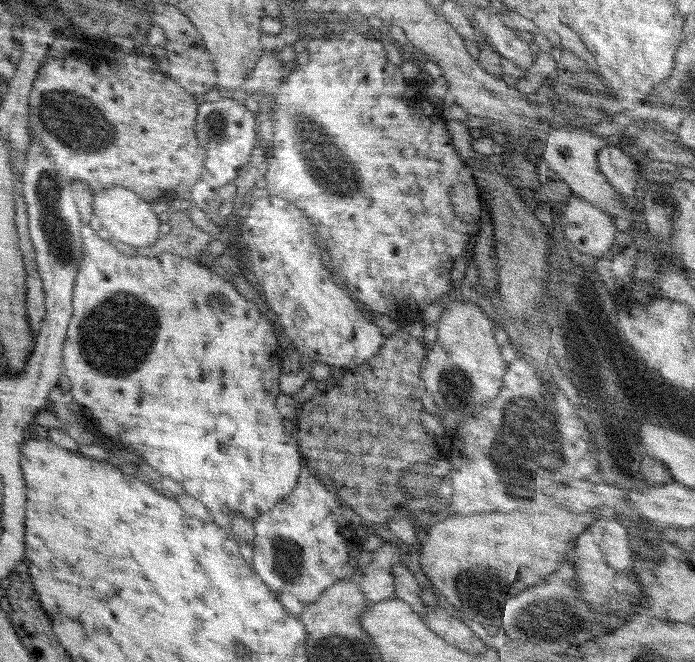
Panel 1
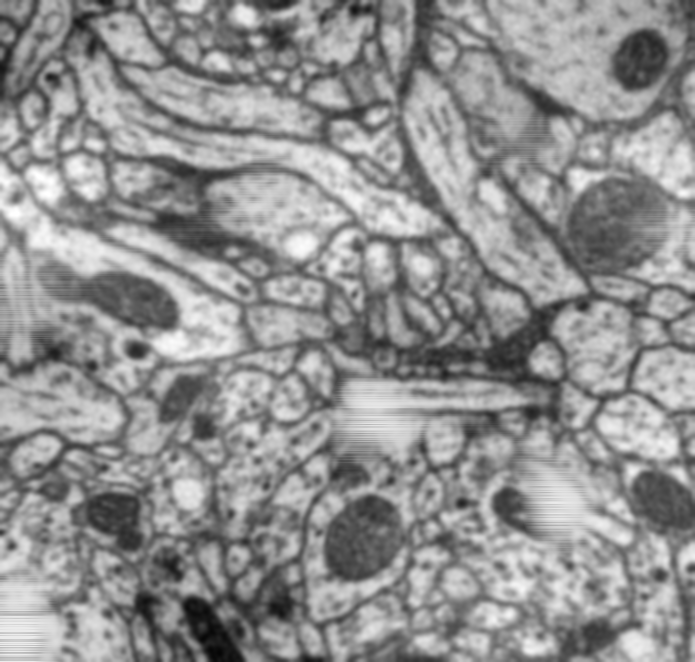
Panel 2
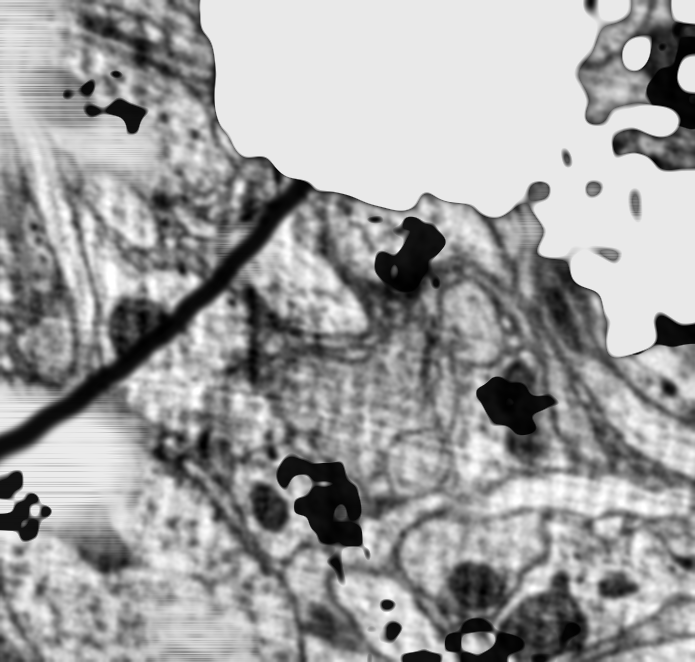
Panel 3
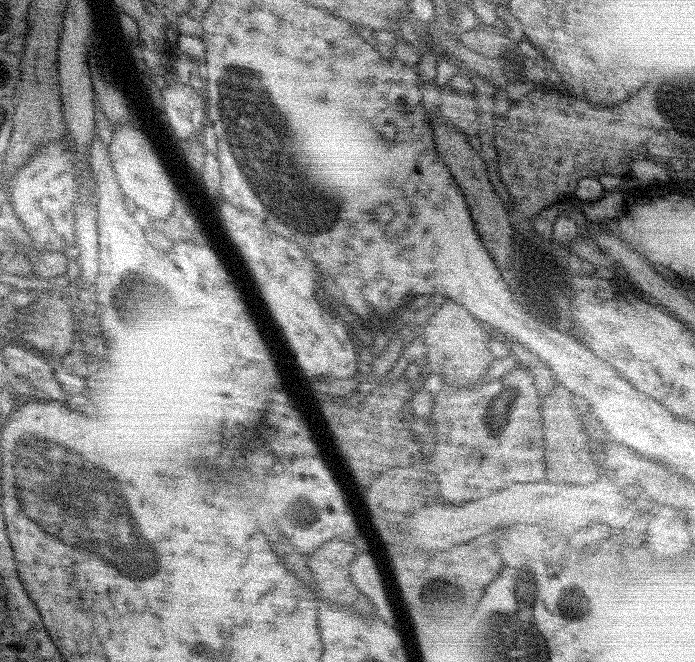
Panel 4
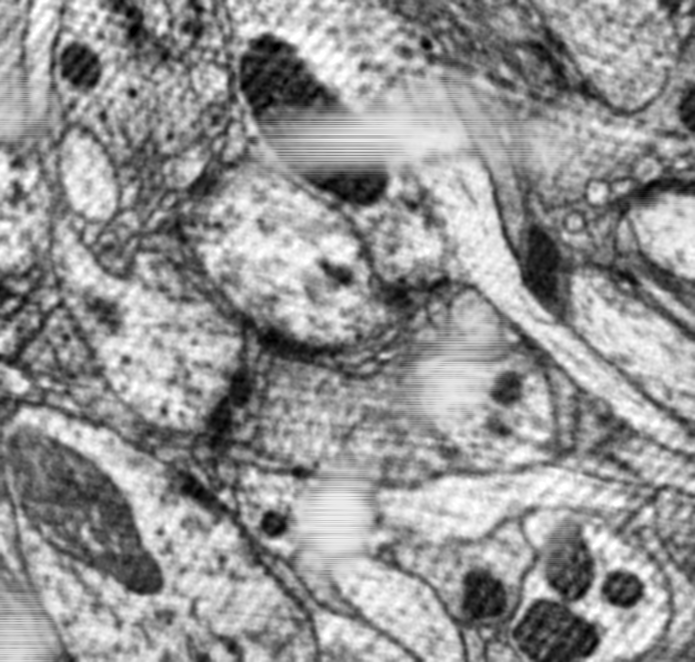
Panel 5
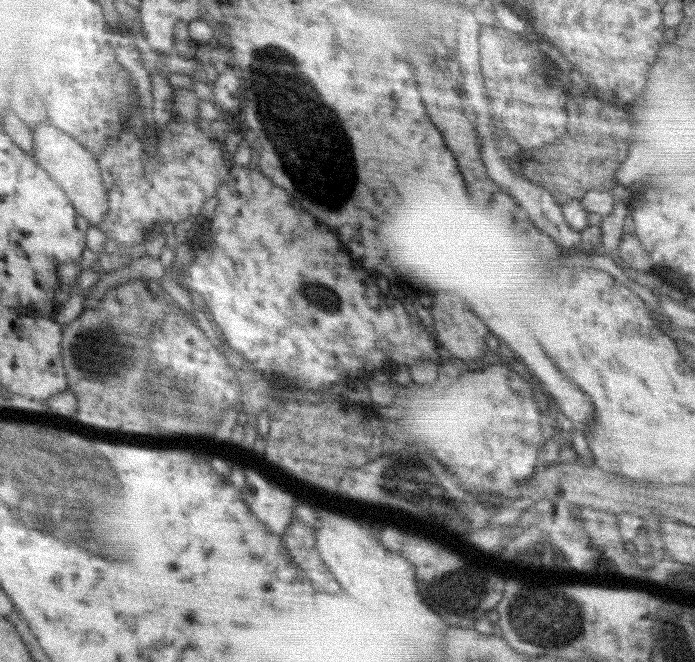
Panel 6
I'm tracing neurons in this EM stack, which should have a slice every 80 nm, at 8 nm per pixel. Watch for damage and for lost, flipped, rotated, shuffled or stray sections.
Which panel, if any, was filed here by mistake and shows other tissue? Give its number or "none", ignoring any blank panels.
2

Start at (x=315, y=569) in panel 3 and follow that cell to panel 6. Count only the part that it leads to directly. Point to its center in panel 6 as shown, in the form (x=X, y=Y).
(x=301, y=541)

